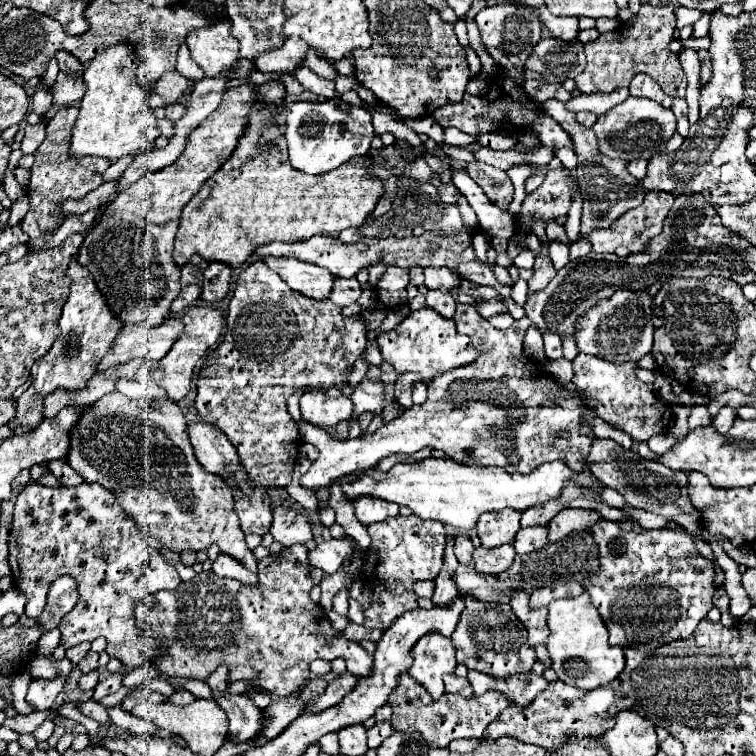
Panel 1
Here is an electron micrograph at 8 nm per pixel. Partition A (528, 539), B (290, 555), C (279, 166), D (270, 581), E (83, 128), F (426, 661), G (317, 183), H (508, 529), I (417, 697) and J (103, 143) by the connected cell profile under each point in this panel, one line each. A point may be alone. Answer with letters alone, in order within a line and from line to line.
A
B D
C G
E J
F
H
I

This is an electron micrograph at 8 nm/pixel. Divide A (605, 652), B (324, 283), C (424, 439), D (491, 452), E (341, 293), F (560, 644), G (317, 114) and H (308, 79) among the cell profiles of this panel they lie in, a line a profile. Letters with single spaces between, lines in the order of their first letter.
A F
B
C D
E
G
H

